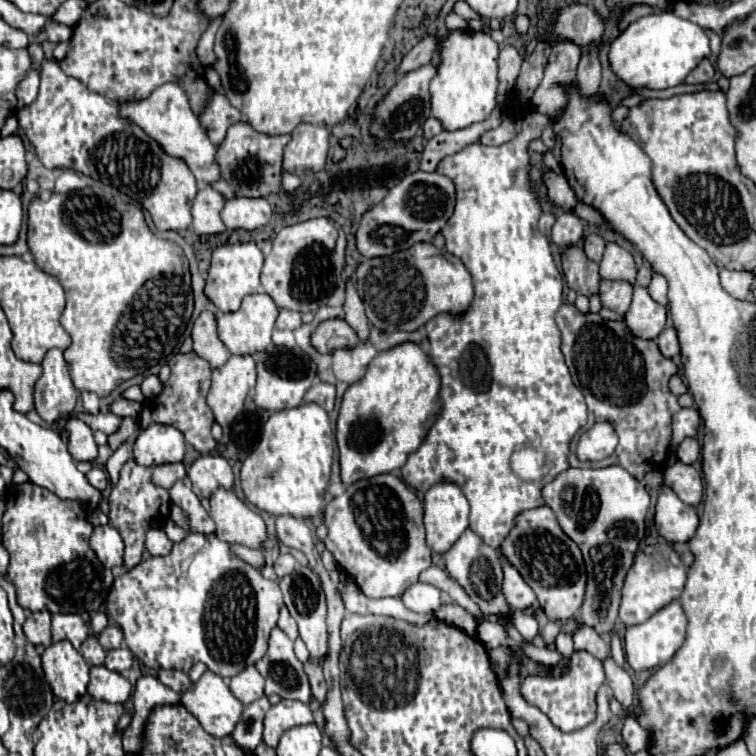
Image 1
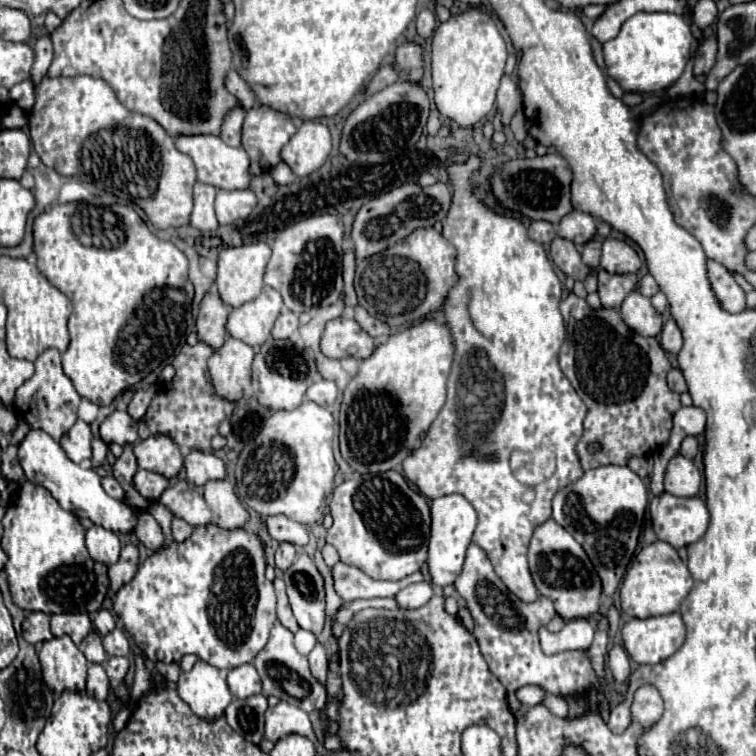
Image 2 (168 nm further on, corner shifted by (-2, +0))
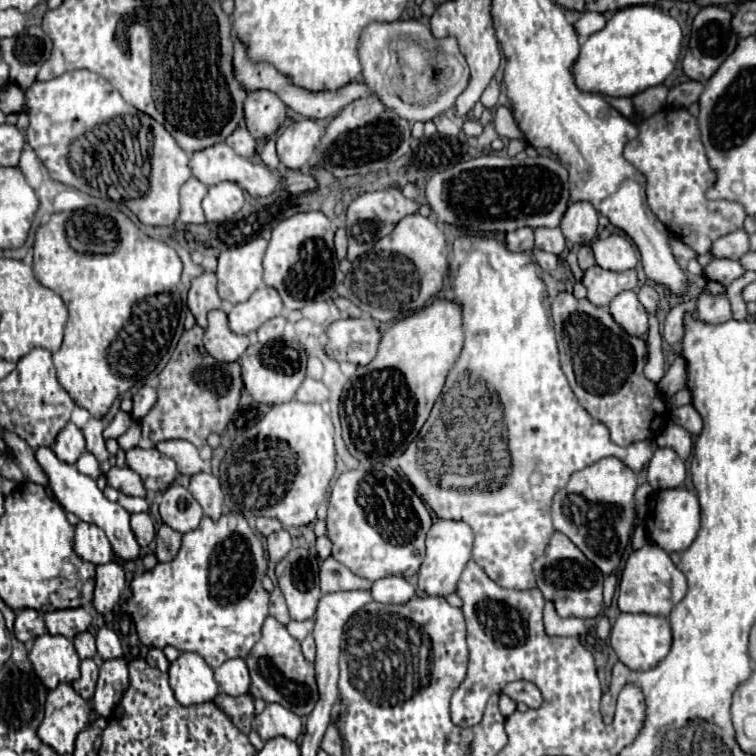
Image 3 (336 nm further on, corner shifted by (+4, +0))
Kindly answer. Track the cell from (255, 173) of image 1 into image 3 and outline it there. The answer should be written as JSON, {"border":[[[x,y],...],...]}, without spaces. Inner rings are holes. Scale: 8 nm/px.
{"border":[[[269,90],[249,92],[245,100],[245,126],[259,146],[271,138],[287,118],[287,108],[281,98]]]}

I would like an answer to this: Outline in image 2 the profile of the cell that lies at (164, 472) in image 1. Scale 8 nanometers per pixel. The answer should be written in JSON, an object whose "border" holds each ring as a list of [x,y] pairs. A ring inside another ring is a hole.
{"border":[[[139,468],[135,472],[135,476],[133,476],[133,486],[135,486],[135,490],[143,498],[147,498],[147,500],[159,500],[159,496],[169,486],[169,480],[165,476],[161,476],[161,474],[155,474],[155,472]]]}

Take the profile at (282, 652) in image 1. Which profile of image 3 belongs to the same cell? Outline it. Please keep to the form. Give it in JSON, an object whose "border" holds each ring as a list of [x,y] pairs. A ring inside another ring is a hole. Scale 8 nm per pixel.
{"border":[[[269,616],[261,630],[261,640],[253,646],[249,656],[245,658],[249,674],[251,674],[251,690],[249,694],[253,698],[263,698],[267,704],[277,702],[285,706],[287,710],[295,712],[297,716],[307,716],[319,694],[317,694],[317,682],[315,682],[315,670],[313,664],[307,662],[301,654],[301,646],[295,638],[289,636],[287,628],[277,622],[273,616]]]}

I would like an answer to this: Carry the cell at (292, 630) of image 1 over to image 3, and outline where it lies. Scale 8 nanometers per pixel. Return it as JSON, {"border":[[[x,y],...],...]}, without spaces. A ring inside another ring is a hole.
{"border":[[[275,586],[273,592],[269,594],[271,598],[271,606],[269,606],[269,614],[273,618],[277,618],[281,624],[289,624],[289,614],[287,614],[287,604],[285,604],[285,598],[281,594],[281,590]]]}

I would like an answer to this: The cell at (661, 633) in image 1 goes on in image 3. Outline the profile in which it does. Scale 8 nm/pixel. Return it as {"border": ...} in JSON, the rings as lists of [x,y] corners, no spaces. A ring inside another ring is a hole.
{"border":[[[621,614],[611,628],[611,646],[619,660],[631,670],[651,670],[671,650],[671,626],[663,616],[651,614]]]}

